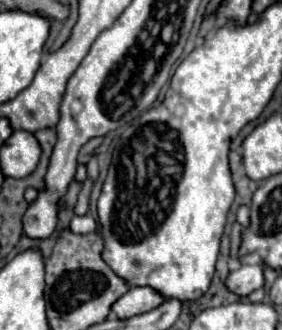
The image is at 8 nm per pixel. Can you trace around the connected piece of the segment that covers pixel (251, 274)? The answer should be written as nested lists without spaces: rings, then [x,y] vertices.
[[[244,263],[240,269],[230,271],[230,275],[226,277],[226,289],[240,297],[246,297],[252,291],[260,289],[262,283],[264,283],[264,269],[260,265]]]

